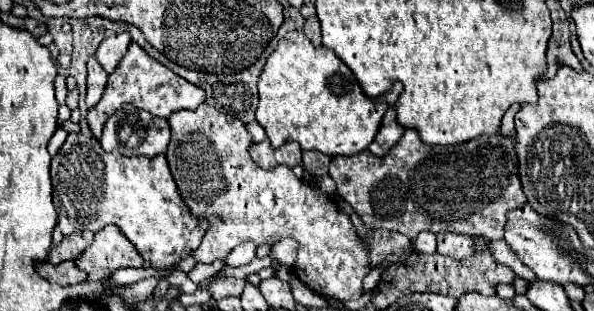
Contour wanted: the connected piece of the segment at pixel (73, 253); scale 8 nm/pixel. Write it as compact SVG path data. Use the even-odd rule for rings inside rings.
M80 231L80 233L74 233L72 237L64 237L60 245L54 245L52 251L50 251L50 263L52 265L58 265L60 261L68 261L68 259L76 259L80 257L80 253L92 245L94 241L94 235L88 233L88 231Z

